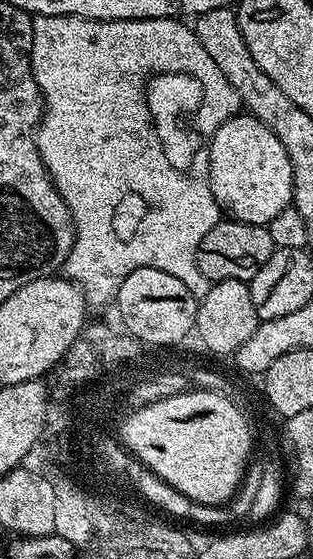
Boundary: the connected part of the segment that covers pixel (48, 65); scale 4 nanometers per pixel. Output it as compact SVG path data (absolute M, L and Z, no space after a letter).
M36 16L33 19L33 50L31 51L31 73L35 75L35 81L40 92L43 93L43 102L45 105L45 115L39 121L39 127L35 134L35 145L39 151L40 158L45 162L47 172L51 176L51 181L55 184L55 189L63 196L64 202L69 206L71 217L75 223L75 244L71 247L71 253L67 256L67 260L62 264L62 271L65 273L66 279L74 280L83 292L88 305L107 304L116 299L119 295L119 287L121 282L125 282L125 278L129 278L129 274L133 274L133 270L138 268L152 268L153 270L165 270L165 274L173 274L173 278L181 278L181 282L185 286L185 290L189 290L189 294L193 294L196 298L202 298L205 294L209 294L213 281L205 278L205 274L201 274L201 266L197 266L197 250L201 246L201 238L205 238L205 234L209 234L209 230L213 230L213 226L218 224L221 219L221 209L219 204L213 198L213 190L209 182L209 158L207 157L207 149L210 145L213 134L219 127L226 122L232 120L234 116L240 115L241 105L237 90L233 90L233 86L229 86L229 78L225 78L225 74L221 74L221 70L217 70L217 62L213 62L213 58L209 58L205 46L201 46L201 42L197 42L194 27L190 23L182 24L182 19L172 18L170 16L162 16L161 18L145 18L144 20L86 20L80 16Z

